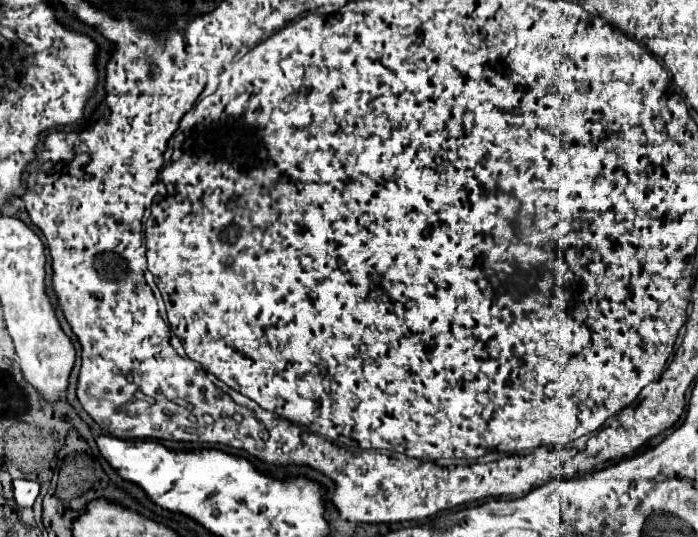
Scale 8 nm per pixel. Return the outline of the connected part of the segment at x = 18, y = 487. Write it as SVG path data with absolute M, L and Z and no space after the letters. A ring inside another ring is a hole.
M19 478L13 480L13 492L15 492L15 500L21 506L33 506L37 494L39 494L39 482L35 480L27 480L27 478Z

